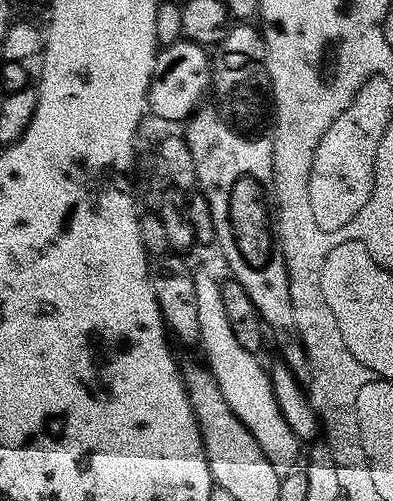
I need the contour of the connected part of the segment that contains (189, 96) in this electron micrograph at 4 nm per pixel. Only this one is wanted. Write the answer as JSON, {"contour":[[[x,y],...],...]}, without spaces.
{"contour":[[[180,40],[162,47],[156,53],[155,67],[151,73],[151,87],[147,93],[150,113],[167,122],[179,122],[191,117],[204,101],[211,85],[211,63],[208,51],[195,42]]]}

